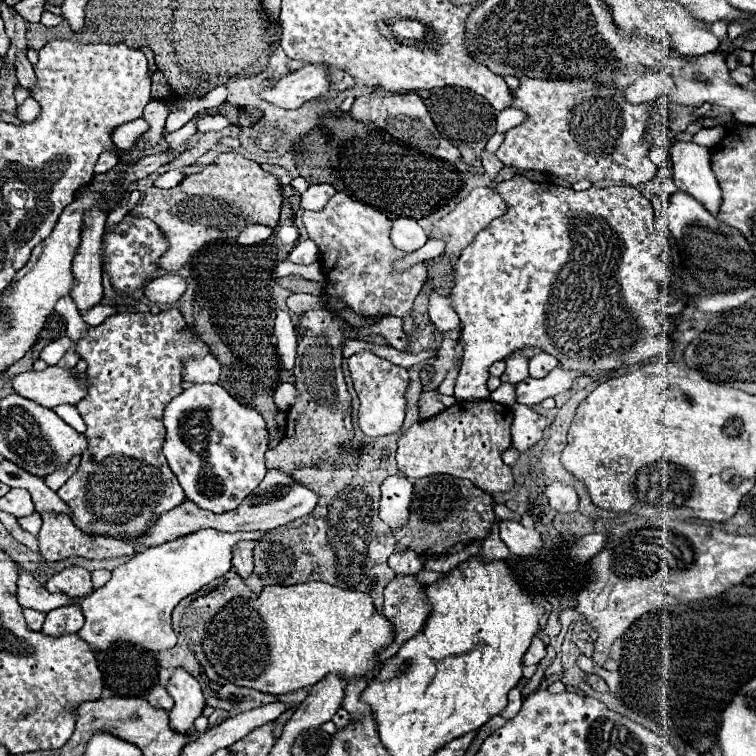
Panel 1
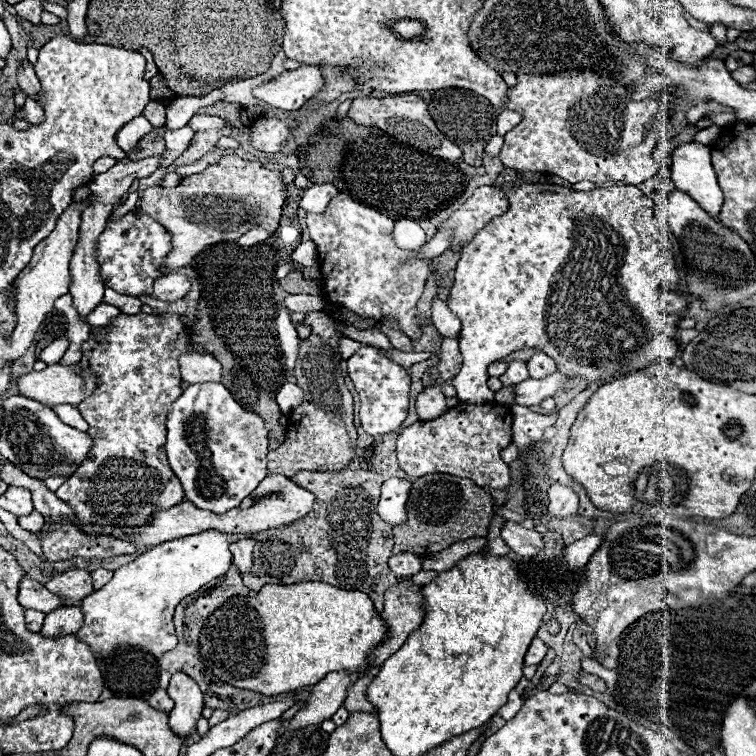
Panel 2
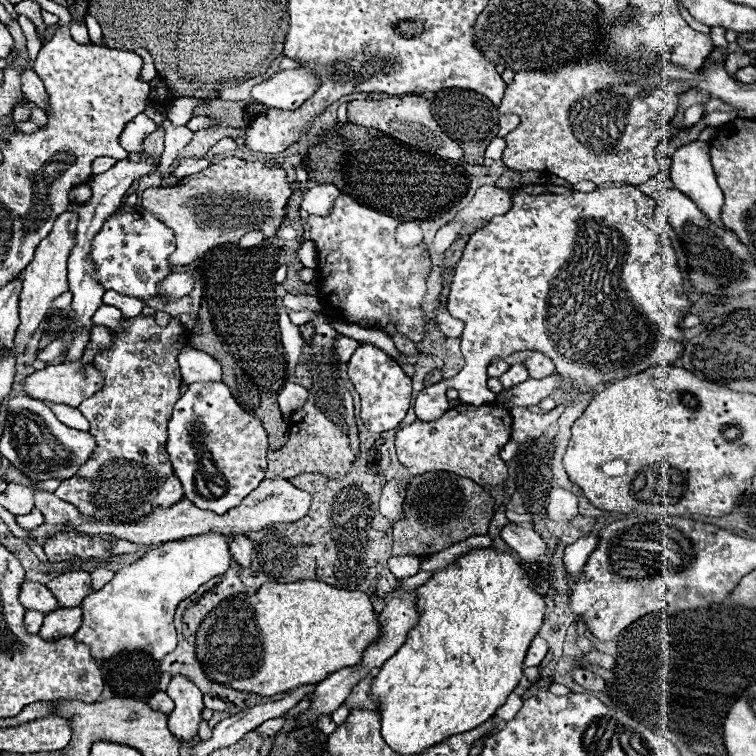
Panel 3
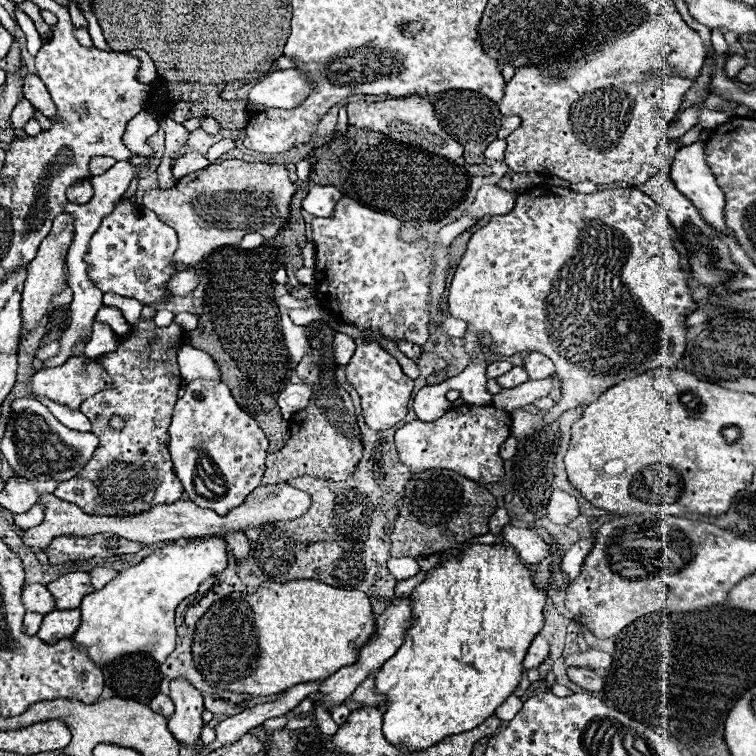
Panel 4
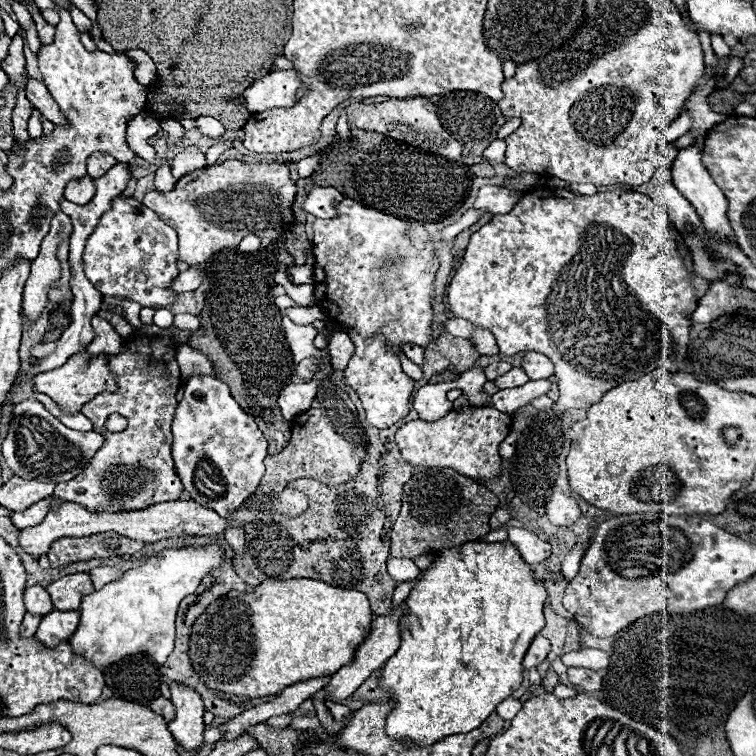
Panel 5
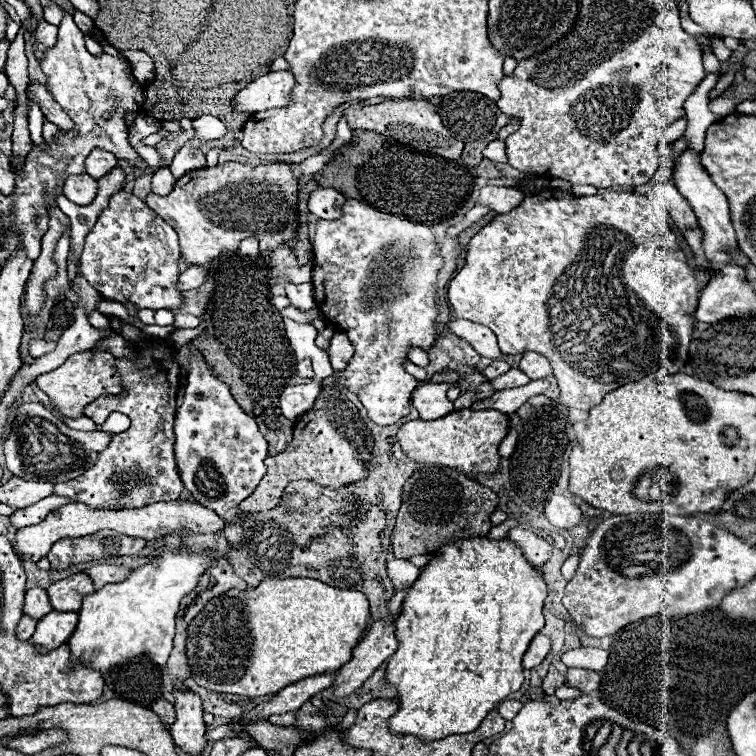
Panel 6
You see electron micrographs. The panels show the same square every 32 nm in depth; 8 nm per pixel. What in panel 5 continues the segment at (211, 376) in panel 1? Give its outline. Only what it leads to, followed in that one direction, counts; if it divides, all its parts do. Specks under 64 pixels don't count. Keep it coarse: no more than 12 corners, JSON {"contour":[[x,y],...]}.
{"contour":[[184,344],[178,348],[178,366],[184,380],[194,374],[216,376],[206,354]]}

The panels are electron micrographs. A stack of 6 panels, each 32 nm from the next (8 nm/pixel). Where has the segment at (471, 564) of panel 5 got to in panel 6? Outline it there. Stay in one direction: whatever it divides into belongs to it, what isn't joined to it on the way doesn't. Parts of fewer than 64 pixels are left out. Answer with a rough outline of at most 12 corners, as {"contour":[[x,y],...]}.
{"contour":[[512,540],[432,552],[396,618],[392,734],[520,690],[546,582]]}

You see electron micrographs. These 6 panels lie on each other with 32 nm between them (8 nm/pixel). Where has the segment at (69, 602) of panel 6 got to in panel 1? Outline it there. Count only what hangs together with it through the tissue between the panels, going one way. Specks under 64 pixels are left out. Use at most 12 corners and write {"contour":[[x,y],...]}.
{"contour":[[64,568],[46,582],[48,592],[86,596],[92,592],[90,572]]}

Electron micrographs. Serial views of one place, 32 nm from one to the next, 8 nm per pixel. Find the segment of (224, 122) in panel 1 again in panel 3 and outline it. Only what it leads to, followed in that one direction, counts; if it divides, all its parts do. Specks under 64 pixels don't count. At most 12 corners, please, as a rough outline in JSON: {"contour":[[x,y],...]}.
{"contour":[[194,116],[186,126],[196,130],[206,130],[210,126],[218,128],[218,118]]}

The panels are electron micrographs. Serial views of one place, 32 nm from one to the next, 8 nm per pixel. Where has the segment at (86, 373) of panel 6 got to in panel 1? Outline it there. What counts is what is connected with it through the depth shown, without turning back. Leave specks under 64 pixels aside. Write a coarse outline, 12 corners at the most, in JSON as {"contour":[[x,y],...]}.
{"contour":[[48,366],[10,380],[16,394],[54,408],[76,404],[86,380]]}

